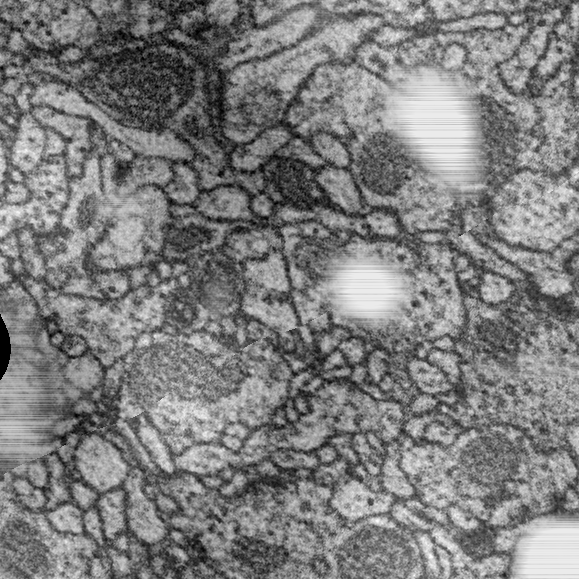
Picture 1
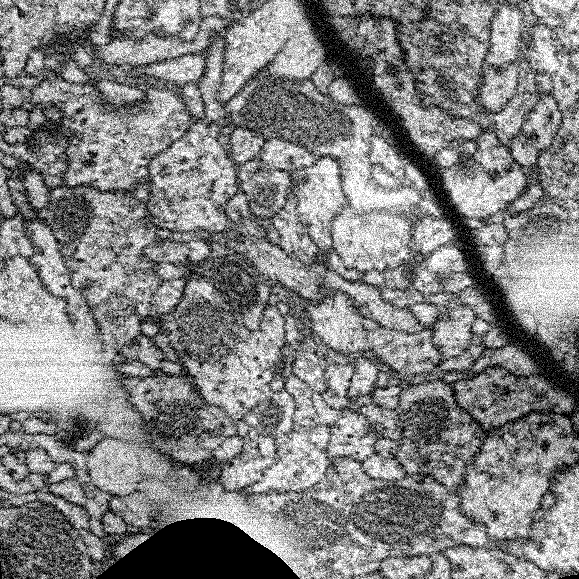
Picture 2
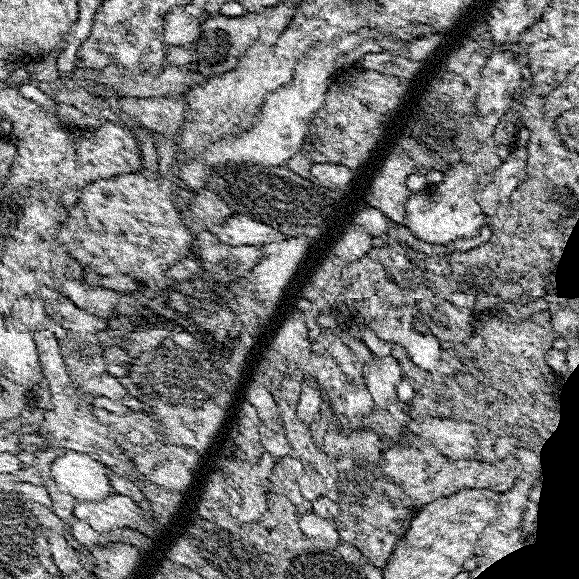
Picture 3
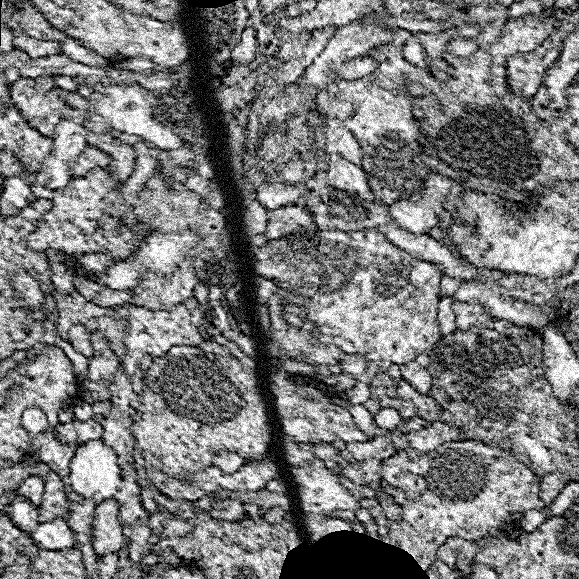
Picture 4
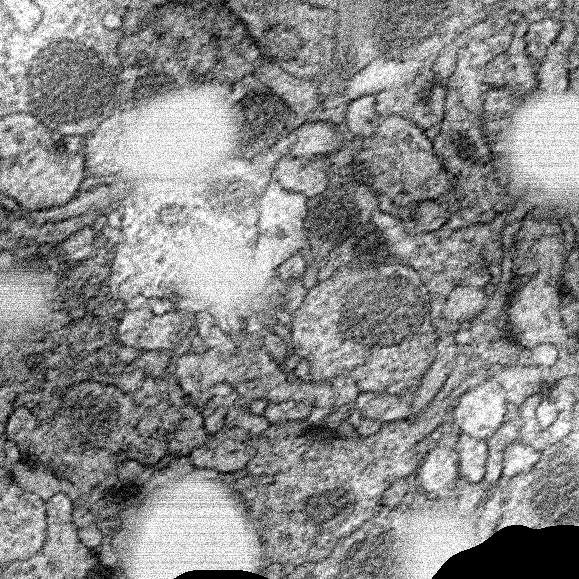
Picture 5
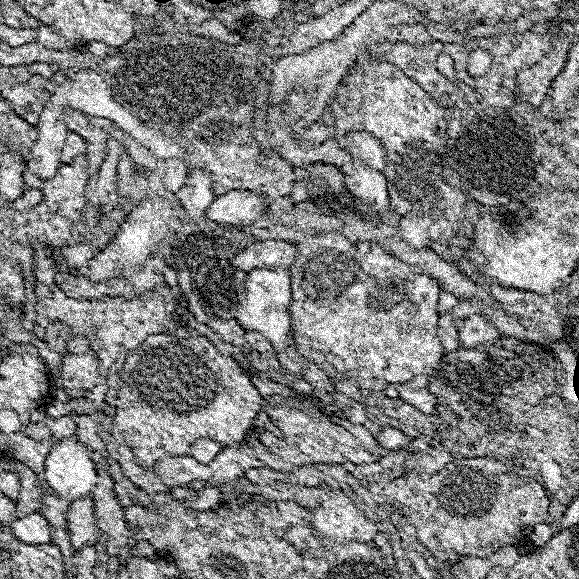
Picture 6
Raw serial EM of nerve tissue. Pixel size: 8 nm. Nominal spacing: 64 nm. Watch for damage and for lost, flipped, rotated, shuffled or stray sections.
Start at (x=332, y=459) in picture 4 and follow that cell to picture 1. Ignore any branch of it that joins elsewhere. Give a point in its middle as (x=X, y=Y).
(x=343, y=444)

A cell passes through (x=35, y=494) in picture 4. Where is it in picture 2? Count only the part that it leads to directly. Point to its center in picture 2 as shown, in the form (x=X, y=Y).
(x=39, y=461)

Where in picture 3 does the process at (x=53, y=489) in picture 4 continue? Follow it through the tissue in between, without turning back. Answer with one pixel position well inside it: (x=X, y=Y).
(x=5, y=483)

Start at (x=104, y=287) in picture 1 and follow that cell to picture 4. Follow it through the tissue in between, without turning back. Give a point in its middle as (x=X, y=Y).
(x=108, y=298)

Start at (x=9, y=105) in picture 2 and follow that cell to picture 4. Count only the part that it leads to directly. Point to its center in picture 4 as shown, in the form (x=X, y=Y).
(x=45, y=109)

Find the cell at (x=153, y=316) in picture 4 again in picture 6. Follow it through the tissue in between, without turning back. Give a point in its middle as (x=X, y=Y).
(x=122, y=325)

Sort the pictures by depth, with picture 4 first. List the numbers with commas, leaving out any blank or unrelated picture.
4, 6, 1, 5, 3, 2

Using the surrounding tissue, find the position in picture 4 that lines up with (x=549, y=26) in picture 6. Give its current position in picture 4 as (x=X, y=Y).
(x=544, y=14)

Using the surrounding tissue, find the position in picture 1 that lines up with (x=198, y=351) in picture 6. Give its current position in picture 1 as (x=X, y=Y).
(x=201, y=347)

